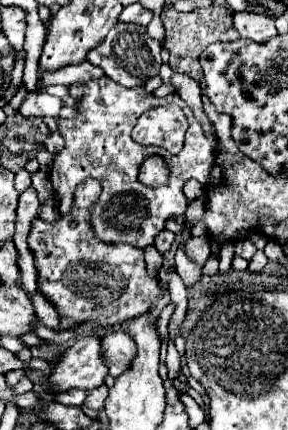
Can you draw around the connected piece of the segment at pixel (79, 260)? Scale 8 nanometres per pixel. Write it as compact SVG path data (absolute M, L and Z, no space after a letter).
M86 179L76 187L74 205L68 215L58 215L54 223L46 223L40 217L32 221L28 247L38 271L36 285L56 309L60 331L82 323L96 323L106 329L116 327L122 321L138 317L138 313L154 309L164 295L160 283L144 269L142 249L126 243L106 243L94 235L90 207L98 201L100 191L102 187L96 179Z

